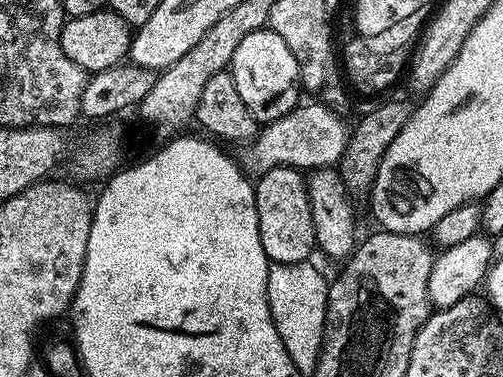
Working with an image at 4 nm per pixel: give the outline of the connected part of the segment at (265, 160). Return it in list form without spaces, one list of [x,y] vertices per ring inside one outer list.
[[[319,100],[306,106],[300,104],[285,116],[266,123],[257,137],[250,143],[251,158],[256,171],[272,170],[278,166],[293,166],[300,172],[310,171],[320,166],[335,166],[345,152],[348,127],[344,119],[335,115]]]

